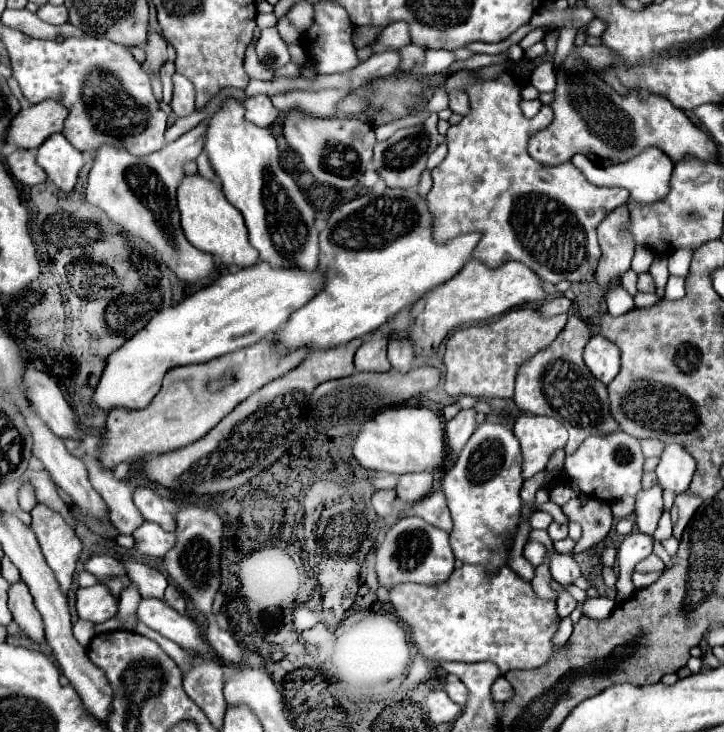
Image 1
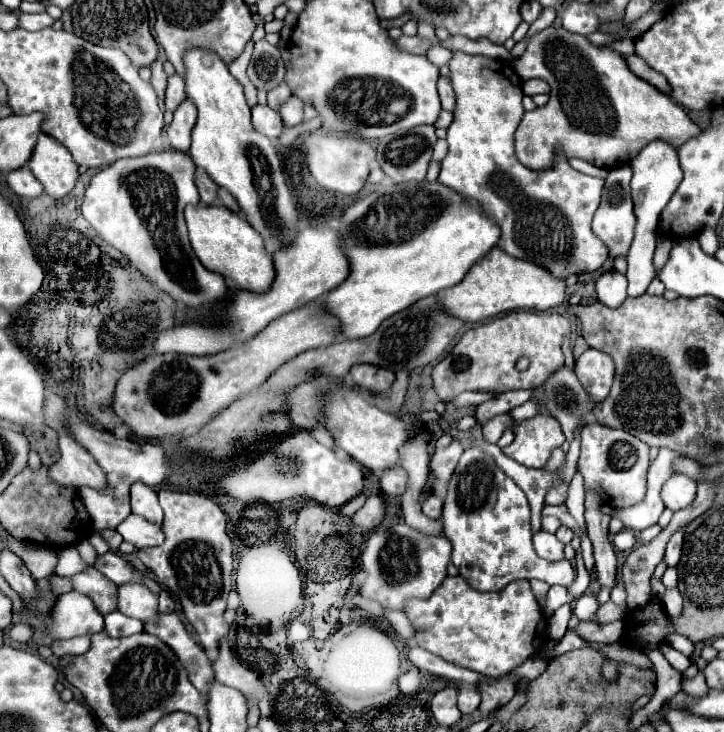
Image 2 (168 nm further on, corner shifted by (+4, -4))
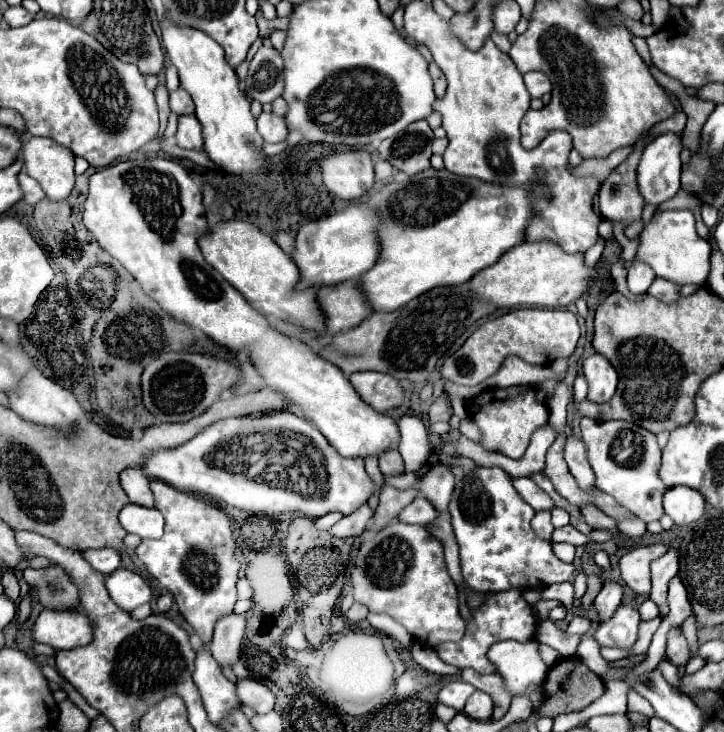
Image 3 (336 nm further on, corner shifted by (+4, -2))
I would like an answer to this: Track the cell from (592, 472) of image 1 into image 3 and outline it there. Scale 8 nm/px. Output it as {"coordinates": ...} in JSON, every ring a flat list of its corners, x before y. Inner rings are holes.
{"coordinates":[[582,417,582,439,586,445,588,463,596,475,596,487,612,495,622,507,632,515,640,517,644,523,658,521,664,513,662,495,666,485,658,477,660,467,660,447,654,433,648,433,644,427,638,427,628,421,594,421]]}

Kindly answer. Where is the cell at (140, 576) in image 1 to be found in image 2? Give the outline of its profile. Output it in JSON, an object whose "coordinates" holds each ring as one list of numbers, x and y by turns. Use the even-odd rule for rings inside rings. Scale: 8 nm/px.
{"coordinates":[[108,551,104,555,100,555,94,563,94,567,104,573,110,581,114,581,116,585,122,585,122,583,132,583,132,581,138,581,136,573,130,569,130,565,116,553]]}

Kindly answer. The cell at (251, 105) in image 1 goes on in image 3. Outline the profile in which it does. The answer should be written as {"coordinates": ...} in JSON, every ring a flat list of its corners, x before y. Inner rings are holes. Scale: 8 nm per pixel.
{"coordinates":[[260,113,258,131,266,143,278,143,288,137,288,125,282,115,276,113]]}

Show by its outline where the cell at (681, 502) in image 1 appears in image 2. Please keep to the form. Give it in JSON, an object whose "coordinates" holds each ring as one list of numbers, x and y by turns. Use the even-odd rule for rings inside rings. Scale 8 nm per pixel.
{"coordinates":[[678,529,672,537,670,537,670,543,666,547,666,555,664,555,664,563,668,567,674,567,680,559,680,551,682,551,682,539,684,539,684,529]]}

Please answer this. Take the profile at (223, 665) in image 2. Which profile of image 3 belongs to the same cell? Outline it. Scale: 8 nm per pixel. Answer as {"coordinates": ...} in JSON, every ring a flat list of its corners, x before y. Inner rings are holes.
{"coordinates":[[234,613,228,617,222,617,216,623,214,639,208,645,208,651,218,661,220,667,232,667,238,661,244,627,246,627,244,615,234,615]]}

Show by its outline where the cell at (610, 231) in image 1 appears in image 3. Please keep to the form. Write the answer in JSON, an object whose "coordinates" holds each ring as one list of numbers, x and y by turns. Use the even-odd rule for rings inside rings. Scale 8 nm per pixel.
{"coordinates":[[644,137,636,143,634,153,620,163,600,187,600,213,610,223,620,223,624,229,642,217,644,201,636,185,636,165,642,155]]}

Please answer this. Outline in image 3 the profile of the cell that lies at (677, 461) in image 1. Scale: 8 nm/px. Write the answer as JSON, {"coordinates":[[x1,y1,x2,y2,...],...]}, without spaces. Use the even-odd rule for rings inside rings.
{"coordinates":[[676,485,664,493,664,511,674,519,676,525,686,525,702,517,704,497,690,487]]}

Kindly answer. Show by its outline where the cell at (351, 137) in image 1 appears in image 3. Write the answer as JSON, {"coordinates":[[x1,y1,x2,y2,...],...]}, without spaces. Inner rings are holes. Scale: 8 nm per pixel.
{"coordinates":[[364,149,342,151,322,159,324,185,342,199,362,197,374,183,374,165]]}

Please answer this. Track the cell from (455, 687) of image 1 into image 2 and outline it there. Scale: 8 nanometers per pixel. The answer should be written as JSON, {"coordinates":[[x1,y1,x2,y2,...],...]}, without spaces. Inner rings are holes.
{"coordinates":[[474,689,474,691,460,691,458,695,458,709,462,713,472,713,474,709,478,709,480,705,480,693]]}

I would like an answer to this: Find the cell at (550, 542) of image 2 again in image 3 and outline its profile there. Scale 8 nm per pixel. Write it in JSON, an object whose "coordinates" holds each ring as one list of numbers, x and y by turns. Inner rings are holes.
{"coordinates":[[536,513,536,517,532,519,532,529,540,539,550,541,552,539,552,523,550,523,550,513]]}

